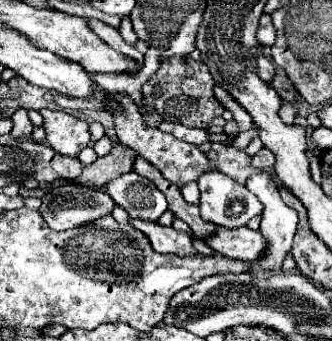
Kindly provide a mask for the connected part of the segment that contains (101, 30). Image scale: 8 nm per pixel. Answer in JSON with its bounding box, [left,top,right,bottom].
[88,20,144,64]

